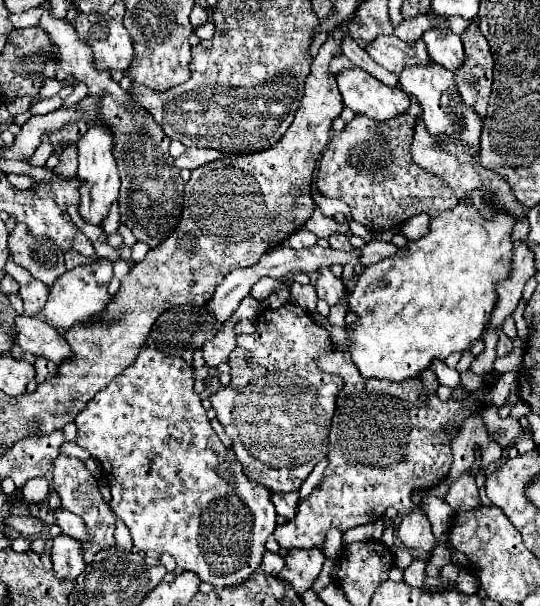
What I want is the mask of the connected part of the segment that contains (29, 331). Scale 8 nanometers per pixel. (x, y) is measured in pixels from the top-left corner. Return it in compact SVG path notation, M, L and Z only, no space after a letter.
M20 316L16 320L16 344L22 346L24 352L32 352L34 356L44 356L52 360L56 366L72 358L72 350L66 344L66 338L52 328L48 322L30 316Z

